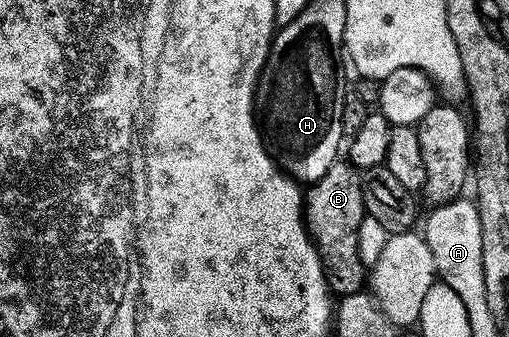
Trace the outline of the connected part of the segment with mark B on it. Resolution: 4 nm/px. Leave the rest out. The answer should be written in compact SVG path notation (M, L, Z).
M338 161L323 173L323 177L308 184L303 195L305 225L309 228L309 237L321 257L321 266L327 272L329 290L337 297L355 294L367 283L367 267L359 259L357 245L359 225L366 216L361 174L352 163Z

